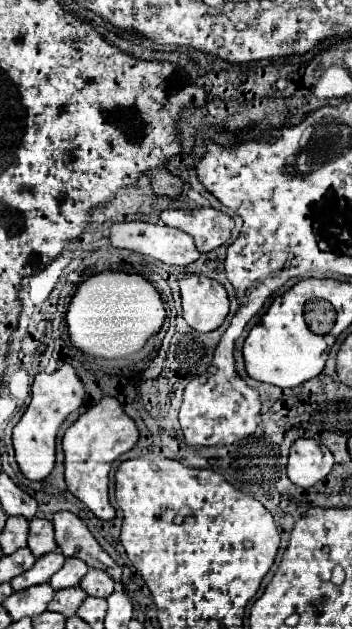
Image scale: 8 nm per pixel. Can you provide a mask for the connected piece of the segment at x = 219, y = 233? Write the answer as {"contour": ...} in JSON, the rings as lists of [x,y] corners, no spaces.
{"contour":[[[203,207],[197,211],[167,209],[161,213],[161,221],[189,233],[195,239],[199,253],[209,253],[221,247],[231,237],[233,229],[233,219],[213,207]]]}

